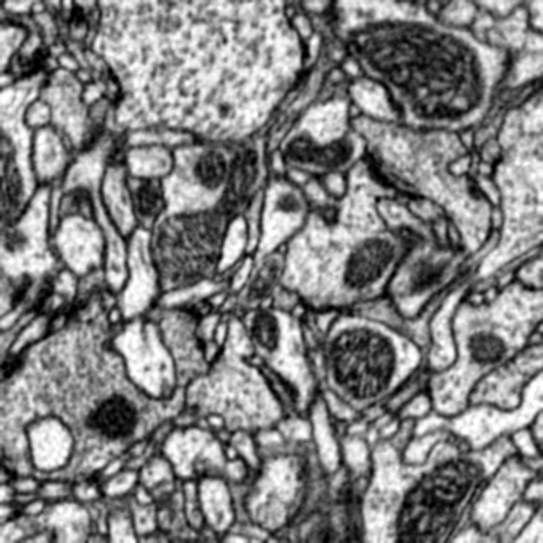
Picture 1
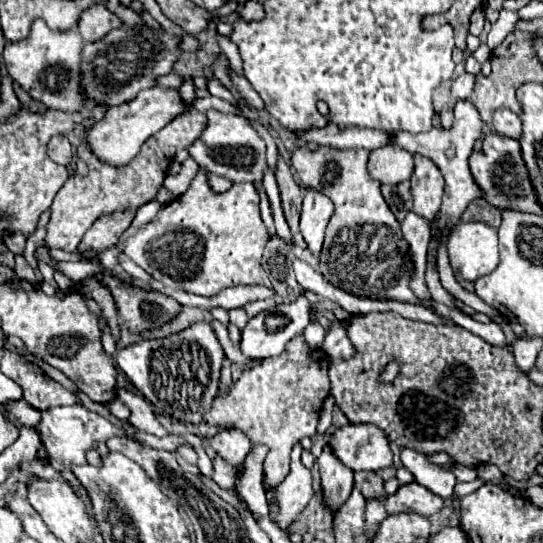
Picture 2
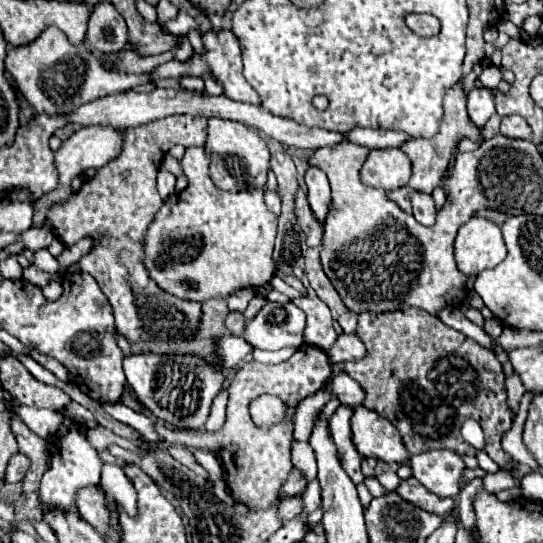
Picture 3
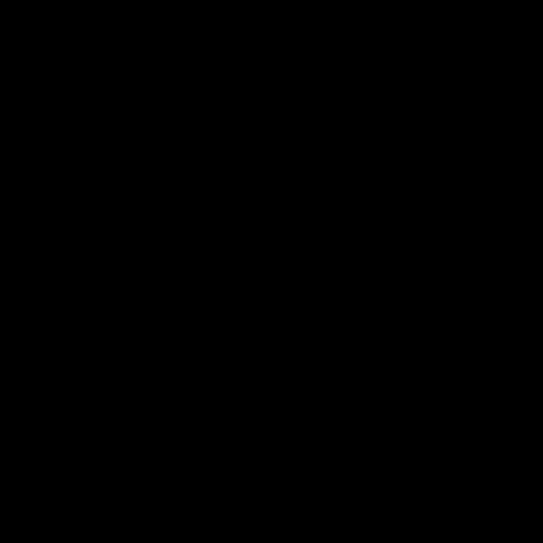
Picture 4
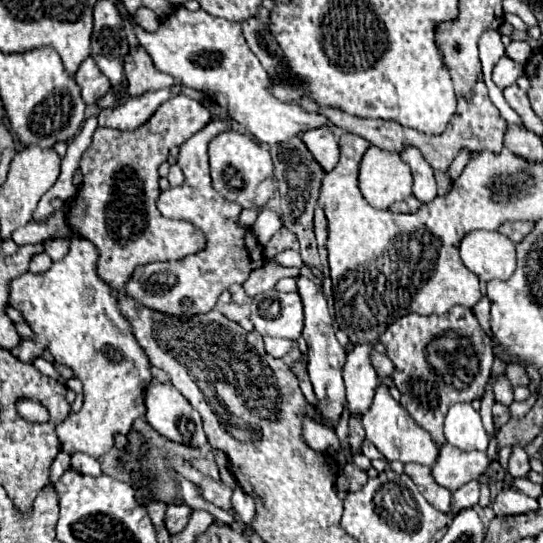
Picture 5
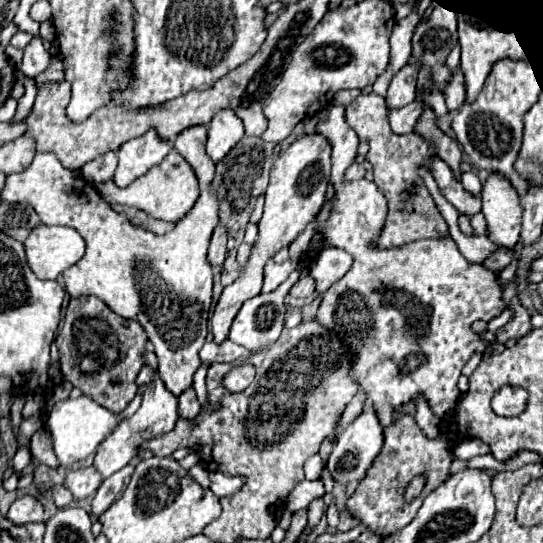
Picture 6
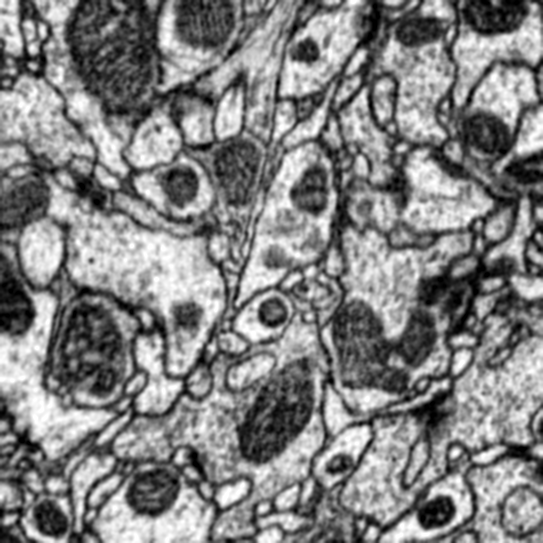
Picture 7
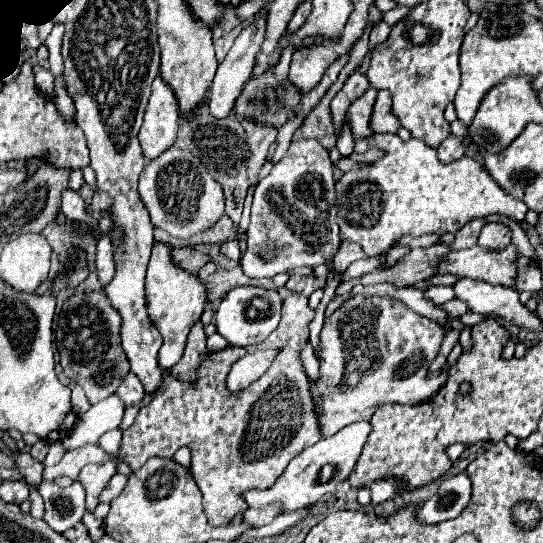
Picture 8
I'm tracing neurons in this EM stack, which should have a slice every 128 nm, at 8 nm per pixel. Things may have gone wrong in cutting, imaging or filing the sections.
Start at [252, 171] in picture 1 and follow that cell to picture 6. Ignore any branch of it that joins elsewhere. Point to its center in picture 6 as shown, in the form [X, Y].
[164, 284]

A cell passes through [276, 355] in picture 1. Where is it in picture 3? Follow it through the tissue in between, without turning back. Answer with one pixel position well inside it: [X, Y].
[281, 326]

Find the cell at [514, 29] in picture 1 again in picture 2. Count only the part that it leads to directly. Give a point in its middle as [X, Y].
[47, 65]

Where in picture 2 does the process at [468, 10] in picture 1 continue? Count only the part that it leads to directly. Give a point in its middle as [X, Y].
[96, 22]

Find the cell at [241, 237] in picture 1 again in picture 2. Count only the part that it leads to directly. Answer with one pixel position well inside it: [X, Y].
[316, 210]

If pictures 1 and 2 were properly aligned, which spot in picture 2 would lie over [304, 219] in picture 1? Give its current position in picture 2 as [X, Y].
[240, 219]

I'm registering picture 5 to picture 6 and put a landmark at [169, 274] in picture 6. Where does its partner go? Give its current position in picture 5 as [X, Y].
[375, 263]

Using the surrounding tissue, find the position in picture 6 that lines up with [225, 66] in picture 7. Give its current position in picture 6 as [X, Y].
[220, 66]

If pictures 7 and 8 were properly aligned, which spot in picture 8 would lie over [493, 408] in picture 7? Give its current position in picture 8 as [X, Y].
[499, 405]

